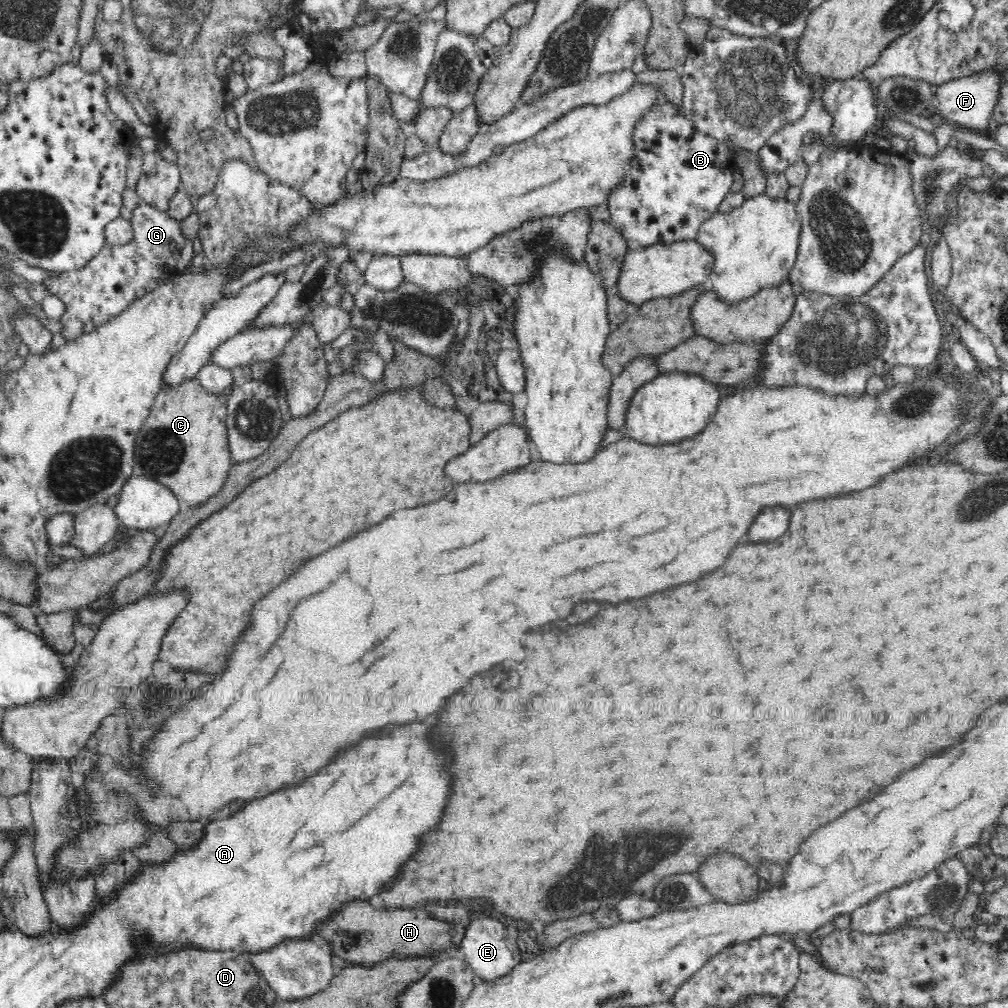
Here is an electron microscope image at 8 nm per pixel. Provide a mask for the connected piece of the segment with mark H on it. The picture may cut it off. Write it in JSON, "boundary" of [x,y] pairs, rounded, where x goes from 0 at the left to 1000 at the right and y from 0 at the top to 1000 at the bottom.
{"boundary":[[[365,894],[349,895],[335,907],[313,921],[313,926],[326,933],[329,946],[345,952],[349,957],[379,954],[389,945],[397,949],[416,949],[425,945],[438,946],[440,942],[456,939],[461,920],[448,915],[427,911],[421,901],[375,903]]]}

